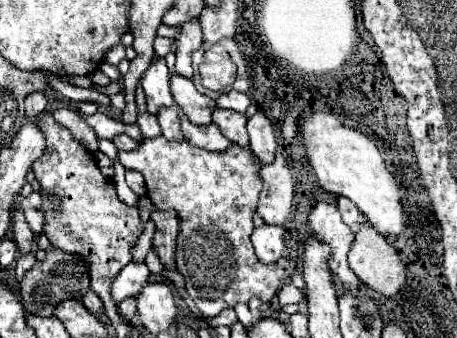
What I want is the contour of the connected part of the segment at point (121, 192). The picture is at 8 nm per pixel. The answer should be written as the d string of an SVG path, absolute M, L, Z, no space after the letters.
M116 160L113 162L114 167L114 177L113 177L113 183L116 188L117 195L119 199L124 202L128 203L130 206L130 203L133 203L132 206L136 206L139 200L139 196L136 195L127 185L125 181L125 171L126 169L124 166L120 163L119 160Z

